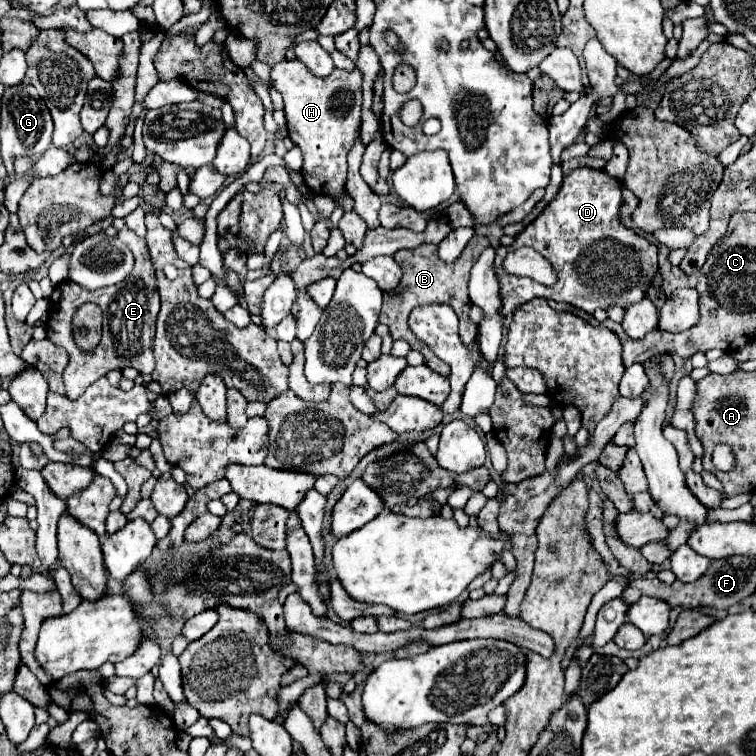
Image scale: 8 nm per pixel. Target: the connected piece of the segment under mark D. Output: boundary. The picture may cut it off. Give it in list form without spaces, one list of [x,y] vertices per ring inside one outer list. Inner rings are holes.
[[[573,169],[565,175],[557,197],[545,207],[543,213],[539,213],[535,221],[531,221],[531,225],[527,225],[515,237],[513,245],[497,249],[495,275],[501,287],[499,315],[503,319],[513,315],[519,305],[535,297],[565,301],[577,309],[583,309],[585,313],[593,313],[595,309],[609,309],[613,305],[627,309],[645,297],[655,273],[659,271],[659,249],[621,223],[621,189],[621,181],[601,169]],[[523,245],[535,247],[543,257],[551,261],[559,275],[559,281],[555,285],[545,287],[531,277],[507,275],[503,271],[505,255]]]

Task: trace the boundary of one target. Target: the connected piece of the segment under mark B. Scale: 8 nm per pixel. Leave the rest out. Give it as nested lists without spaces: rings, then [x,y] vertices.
[[[473,235],[473,239],[467,243],[467,249],[463,249],[463,253],[459,255],[459,259],[455,263],[443,263],[437,259],[437,247],[435,245],[419,245],[417,249],[403,249],[399,253],[393,255],[393,259],[401,265],[403,269],[403,277],[399,281],[399,285],[393,291],[383,293],[383,311],[379,321],[385,323],[391,329],[391,337],[393,339],[405,339],[411,349],[419,351],[425,355],[425,359],[433,359],[433,355],[429,353],[429,347],[425,343],[419,343],[417,337],[413,335],[413,331],[407,325],[407,317],[409,313],[419,307],[419,305],[431,305],[431,303],[447,303],[455,309],[455,313],[461,317],[461,339],[465,343],[473,341],[475,333],[477,333],[477,325],[469,319],[469,293],[467,293],[467,285],[469,285],[469,271],[471,267],[477,263],[481,251],[489,245],[487,237],[483,235]]]

